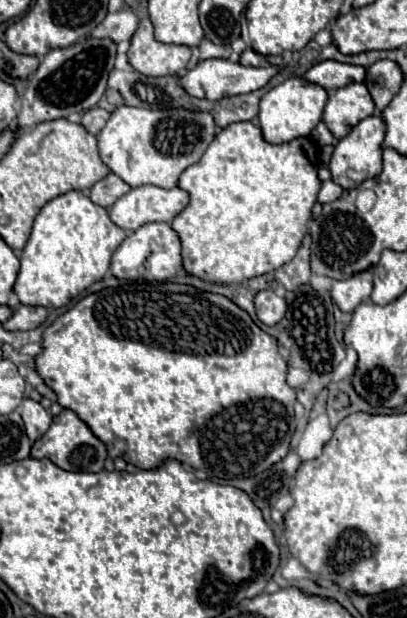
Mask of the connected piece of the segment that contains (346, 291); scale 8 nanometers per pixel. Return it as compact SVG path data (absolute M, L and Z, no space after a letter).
M361 271L351 275L349 279L333 281L331 299L341 311L349 313L359 303L367 301L371 297L371 291L373 291L373 275L369 271Z

